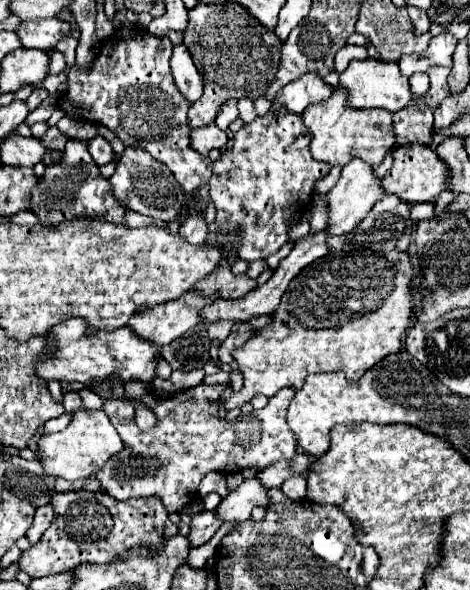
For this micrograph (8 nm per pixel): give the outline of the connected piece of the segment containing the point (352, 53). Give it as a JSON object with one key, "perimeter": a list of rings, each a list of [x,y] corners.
{"perimeter":[[[344,46],[344,50],[340,50],[338,54],[336,54],[336,64],[334,64],[334,72],[344,72],[346,70],[346,66],[348,66],[348,62],[352,62],[352,60],[364,60],[364,58],[368,58],[368,52],[366,52],[366,48],[364,46]]]}

